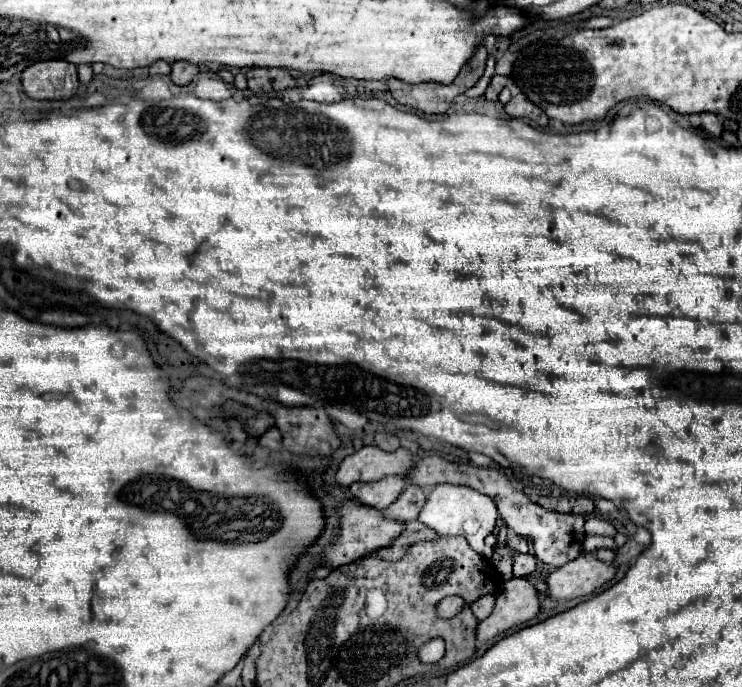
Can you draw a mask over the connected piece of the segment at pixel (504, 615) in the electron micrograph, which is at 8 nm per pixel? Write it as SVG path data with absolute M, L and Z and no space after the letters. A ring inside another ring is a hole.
M510 579L502 585L496 597L496 607L484 621L476 627L476 641L484 643L498 633L530 621L538 613L538 593L528 579Z

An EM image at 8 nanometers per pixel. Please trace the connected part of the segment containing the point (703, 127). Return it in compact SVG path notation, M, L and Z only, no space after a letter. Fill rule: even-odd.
M712 113L692 115L692 117L690 117L690 123L692 123L696 129L700 129L700 131L712 135L712 137L720 137L720 135L722 135L722 121L720 121L716 115L712 115Z

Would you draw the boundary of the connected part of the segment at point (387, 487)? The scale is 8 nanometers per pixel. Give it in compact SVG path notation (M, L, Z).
M396 475L396 477L384 477L374 483L354 483L350 491L360 503L374 507L374 509L384 509L396 501L404 485L406 485L404 479Z

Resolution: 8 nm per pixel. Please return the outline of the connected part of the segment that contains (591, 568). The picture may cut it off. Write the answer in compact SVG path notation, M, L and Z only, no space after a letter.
M582 551L576 559L548 575L546 595L554 601L576 599L594 593L616 575L616 567L602 563L594 553Z

